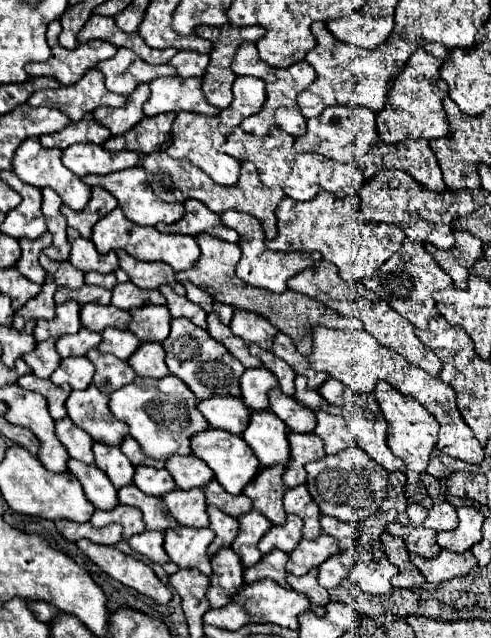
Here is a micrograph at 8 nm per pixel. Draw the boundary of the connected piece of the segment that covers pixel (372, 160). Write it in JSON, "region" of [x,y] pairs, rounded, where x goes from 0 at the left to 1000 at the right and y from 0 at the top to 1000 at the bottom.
{"region":[[[670,166],[654,176],[654,182],[625,188],[625,210],[605,216],[605,235],[646,238],[682,254],[727,260],[739,276],[752,282],[776,266],[817,263],[833,270],[853,288],[882,301],[906,301],[906,285],[898,276],[898,263],[890,257],[886,238],[874,232],[866,219],[829,219],[809,226],[784,226],[768,213],[764,176],[735,166]]]}

